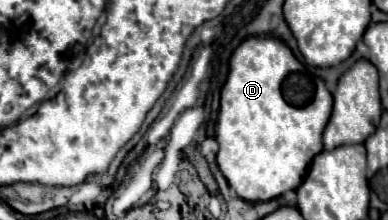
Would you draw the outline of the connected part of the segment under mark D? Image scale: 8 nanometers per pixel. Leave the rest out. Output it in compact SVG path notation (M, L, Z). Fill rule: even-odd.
M247 38L239 44L239 48L233 52L231 56L231 62L229 62L231 70L229 70L229 78L221 90L221 108L219 108L219 120L217 120L217 142L219 142L219 152L217 152L217 166L219 170L223 172L223 176L227 178L229 186L247 202L267 202L267 200L273 200L289 190L297 190L301 180L305 178L307 174L307 168L313 160L313 156L317 156L321 150L323 150L323 140L321 140L321 134L325 130L325 124L329 122L329 116L332 113L333 96L325 82L313 74L309 74L309 70L293 56L293 52L289 50L287 44L283 44L281 40L277 38Z

